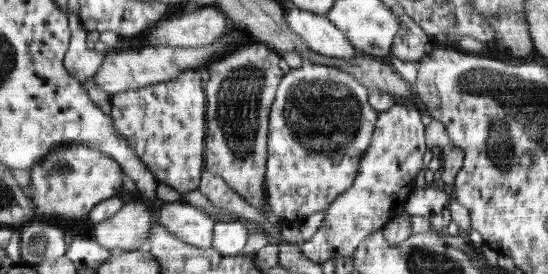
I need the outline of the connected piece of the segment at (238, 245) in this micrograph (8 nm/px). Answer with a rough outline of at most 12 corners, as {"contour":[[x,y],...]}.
{"contour":[[243,221],[215,222],[213,249],[239,254],[251,232]]}

